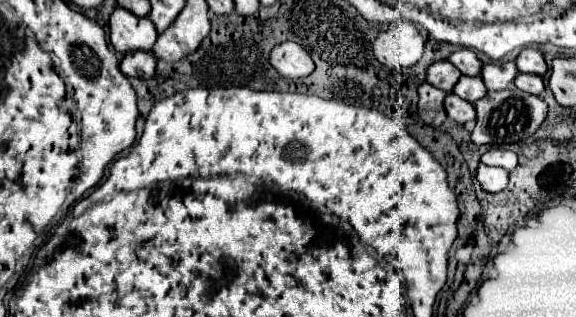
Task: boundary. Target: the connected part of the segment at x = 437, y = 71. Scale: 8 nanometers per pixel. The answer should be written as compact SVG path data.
M436 61L436 63L432 63L428 67L428 79L426 81L430 85L434 85L434 87L446 91L446 93L450 93L454 89L456 81L460 79L460 75L462 73L450 61Z

